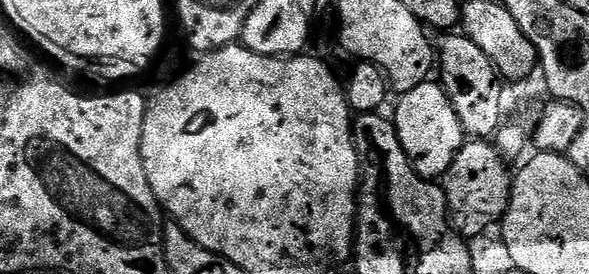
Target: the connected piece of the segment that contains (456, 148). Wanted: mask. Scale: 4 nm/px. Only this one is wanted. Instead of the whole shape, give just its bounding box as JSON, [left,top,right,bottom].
[394,81,466,180]

